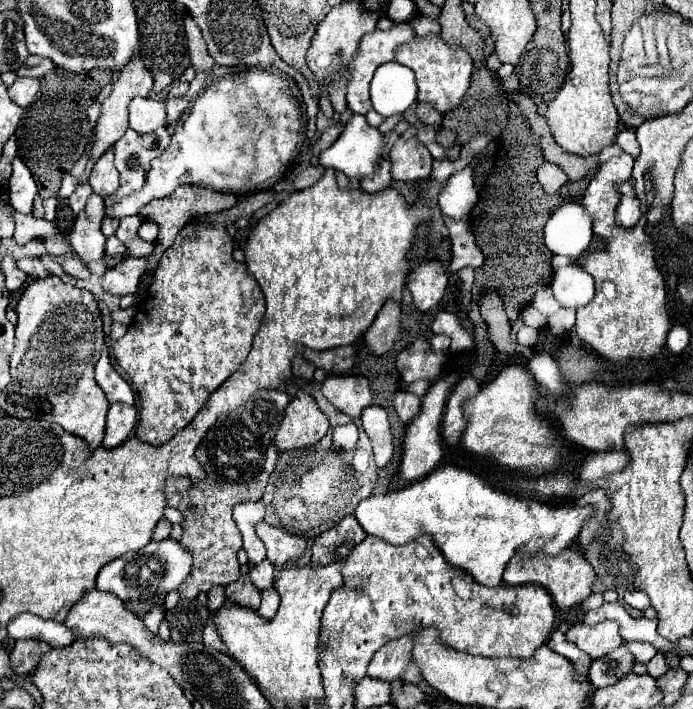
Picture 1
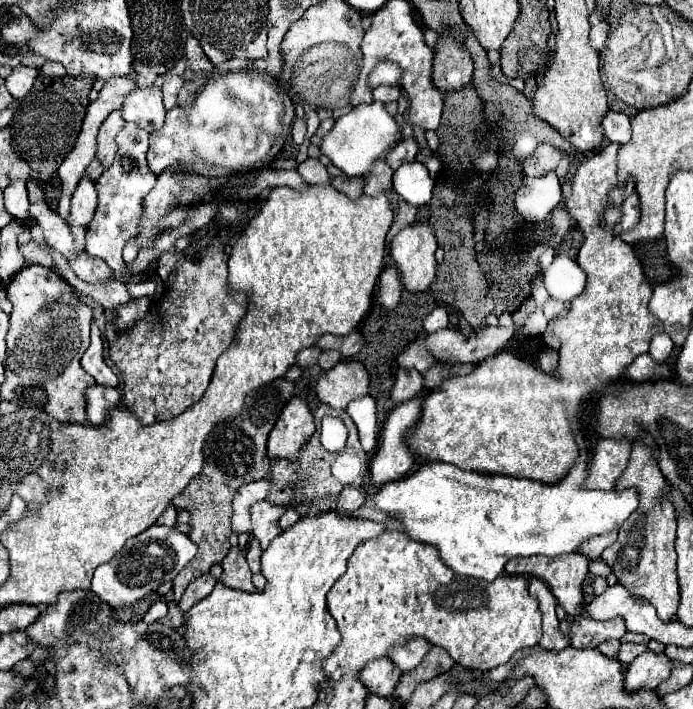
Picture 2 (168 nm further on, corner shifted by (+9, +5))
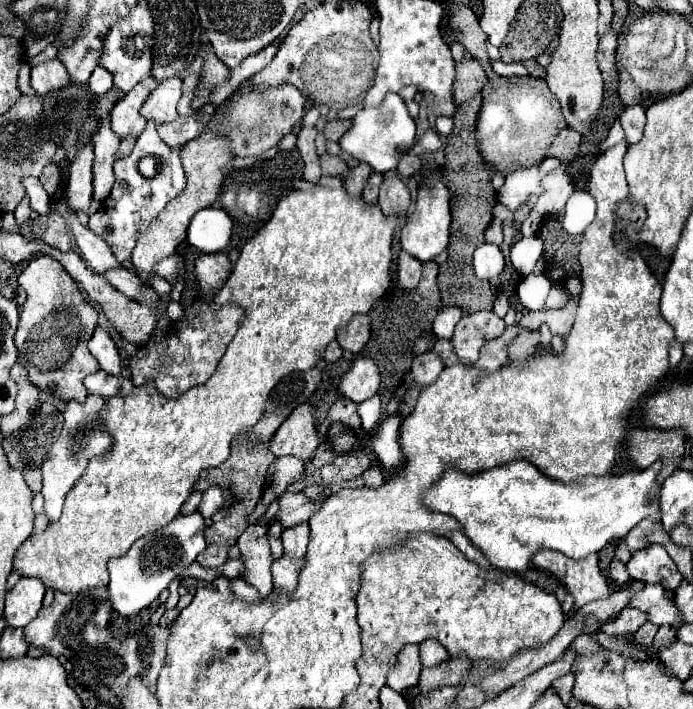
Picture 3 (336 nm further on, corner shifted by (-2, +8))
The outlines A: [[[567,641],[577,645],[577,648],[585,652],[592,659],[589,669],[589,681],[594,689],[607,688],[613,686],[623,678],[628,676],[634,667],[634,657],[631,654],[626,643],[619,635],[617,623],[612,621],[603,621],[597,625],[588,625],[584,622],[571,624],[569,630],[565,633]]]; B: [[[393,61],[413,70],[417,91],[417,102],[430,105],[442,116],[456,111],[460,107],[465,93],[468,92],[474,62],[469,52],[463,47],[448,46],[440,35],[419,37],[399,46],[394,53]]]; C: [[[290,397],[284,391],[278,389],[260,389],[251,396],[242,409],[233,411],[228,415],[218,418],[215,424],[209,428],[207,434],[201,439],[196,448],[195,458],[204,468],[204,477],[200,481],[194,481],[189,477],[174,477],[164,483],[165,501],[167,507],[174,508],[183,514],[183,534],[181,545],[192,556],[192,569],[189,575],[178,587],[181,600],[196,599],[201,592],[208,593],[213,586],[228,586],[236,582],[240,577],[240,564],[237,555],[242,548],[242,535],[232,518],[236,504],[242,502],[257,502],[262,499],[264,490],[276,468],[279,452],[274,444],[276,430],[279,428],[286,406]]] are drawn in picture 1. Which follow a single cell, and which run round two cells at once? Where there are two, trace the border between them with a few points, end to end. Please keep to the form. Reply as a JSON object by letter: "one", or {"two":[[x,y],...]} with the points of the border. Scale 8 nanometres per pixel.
{"A":{"two":[[623,643],[620,643],[607,654],[592,659]]},"B":"one","C":"one"}

